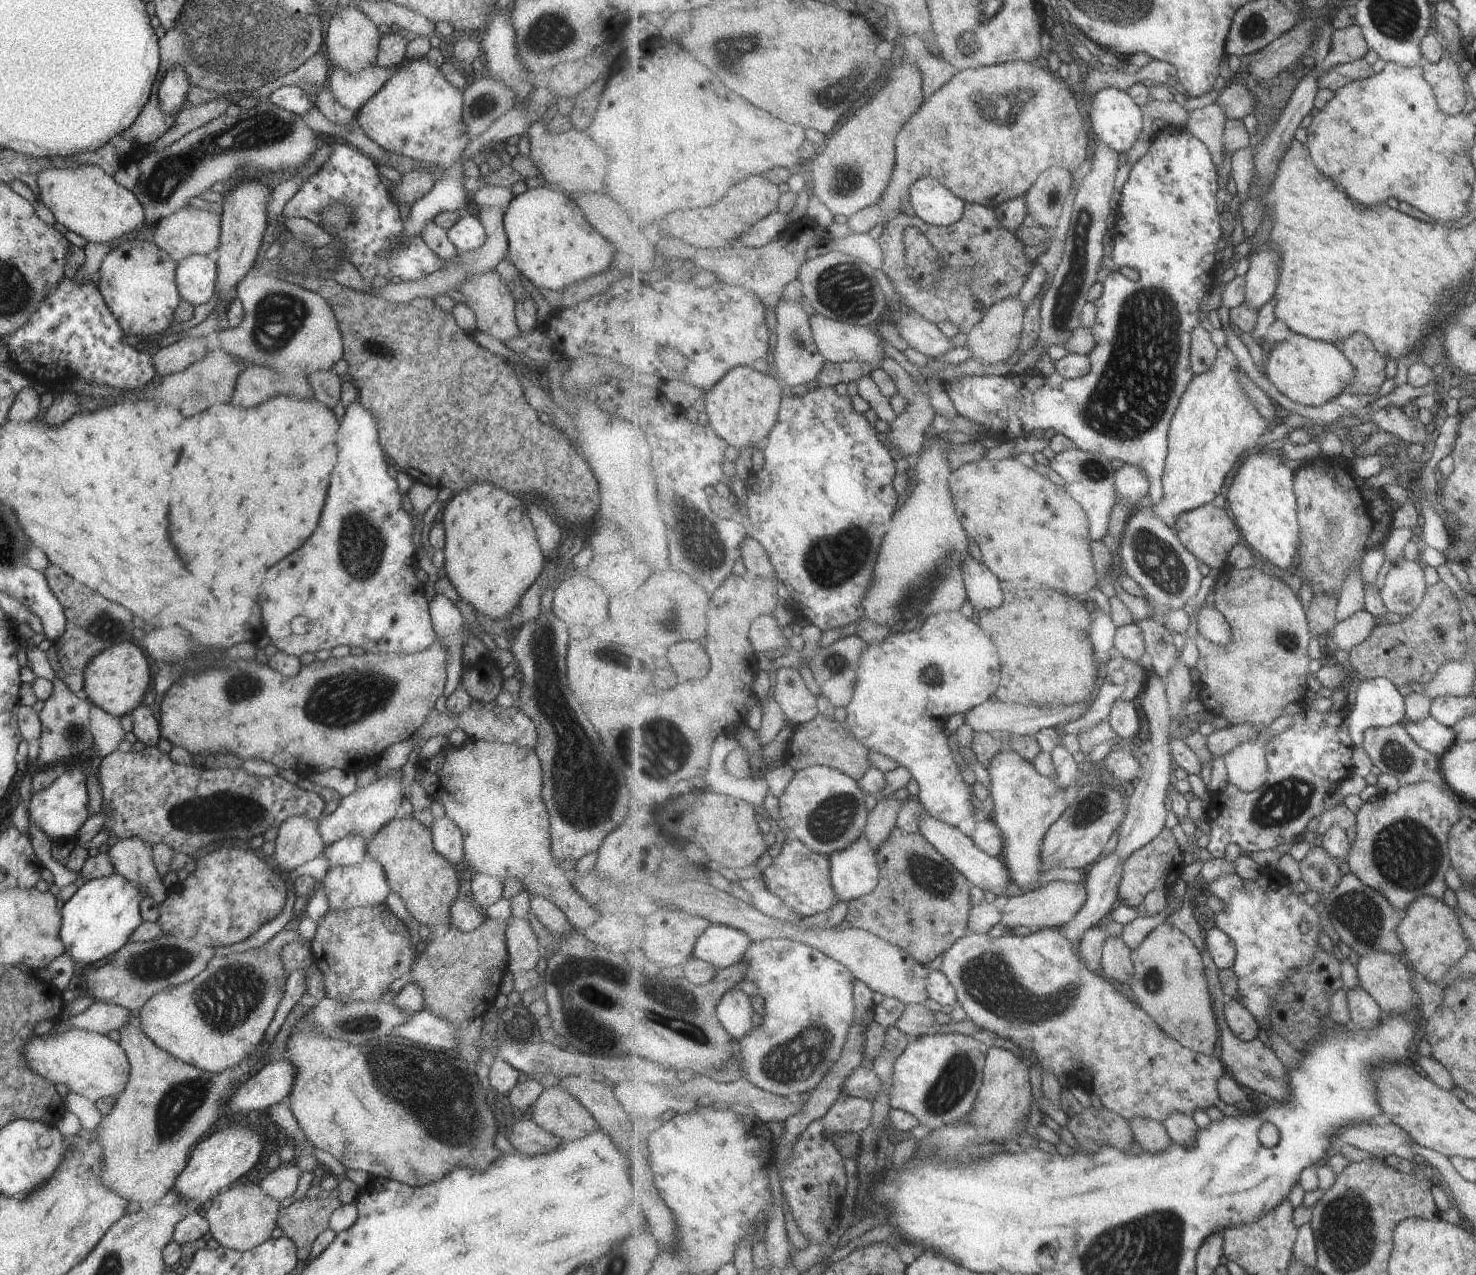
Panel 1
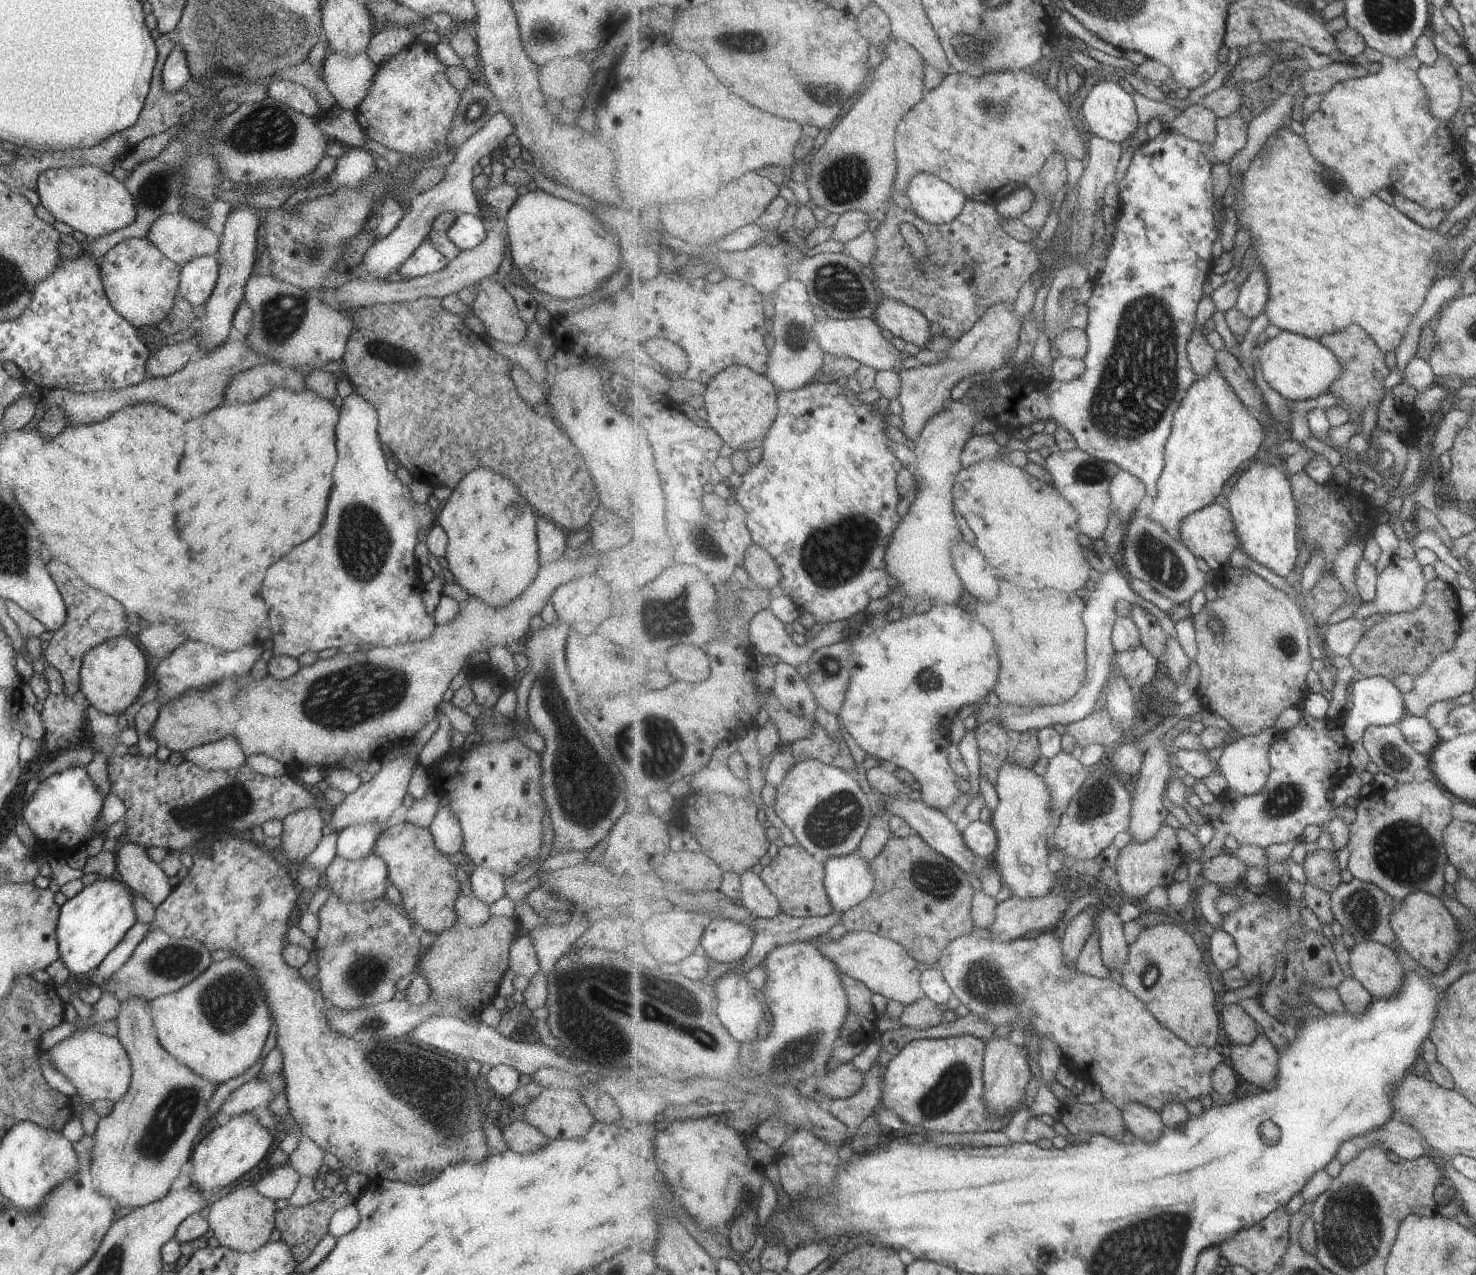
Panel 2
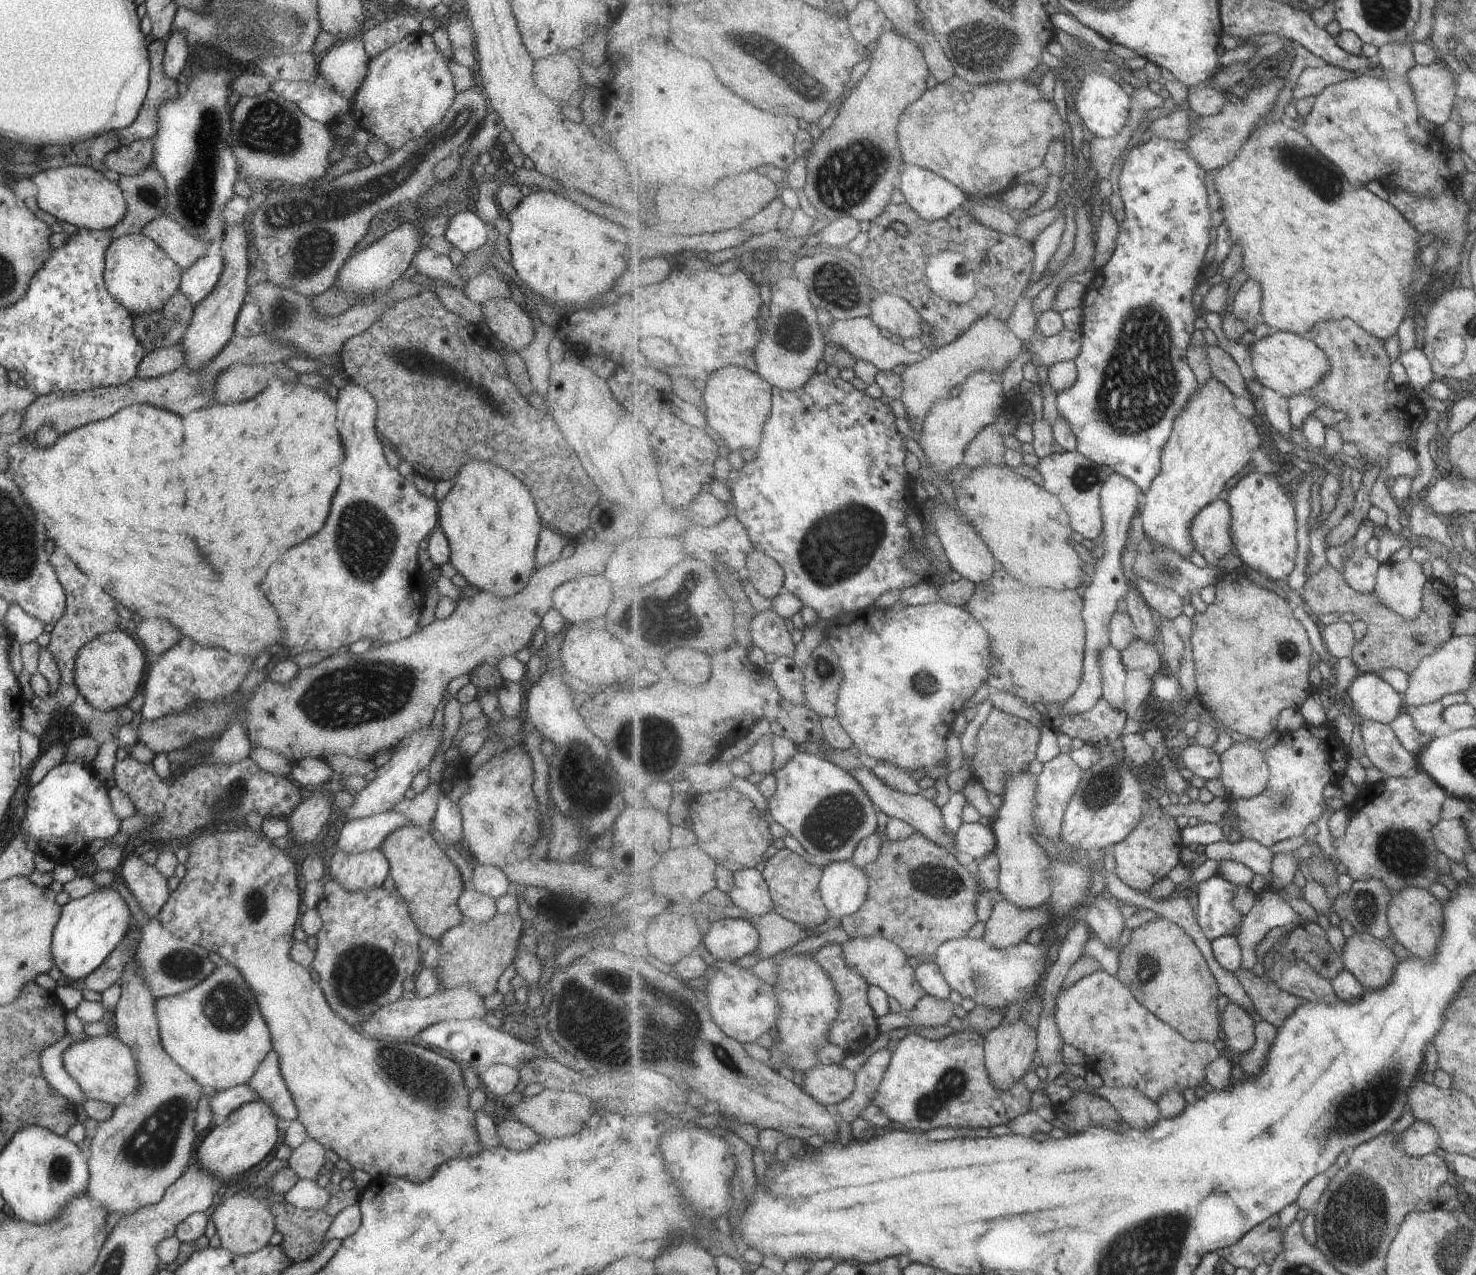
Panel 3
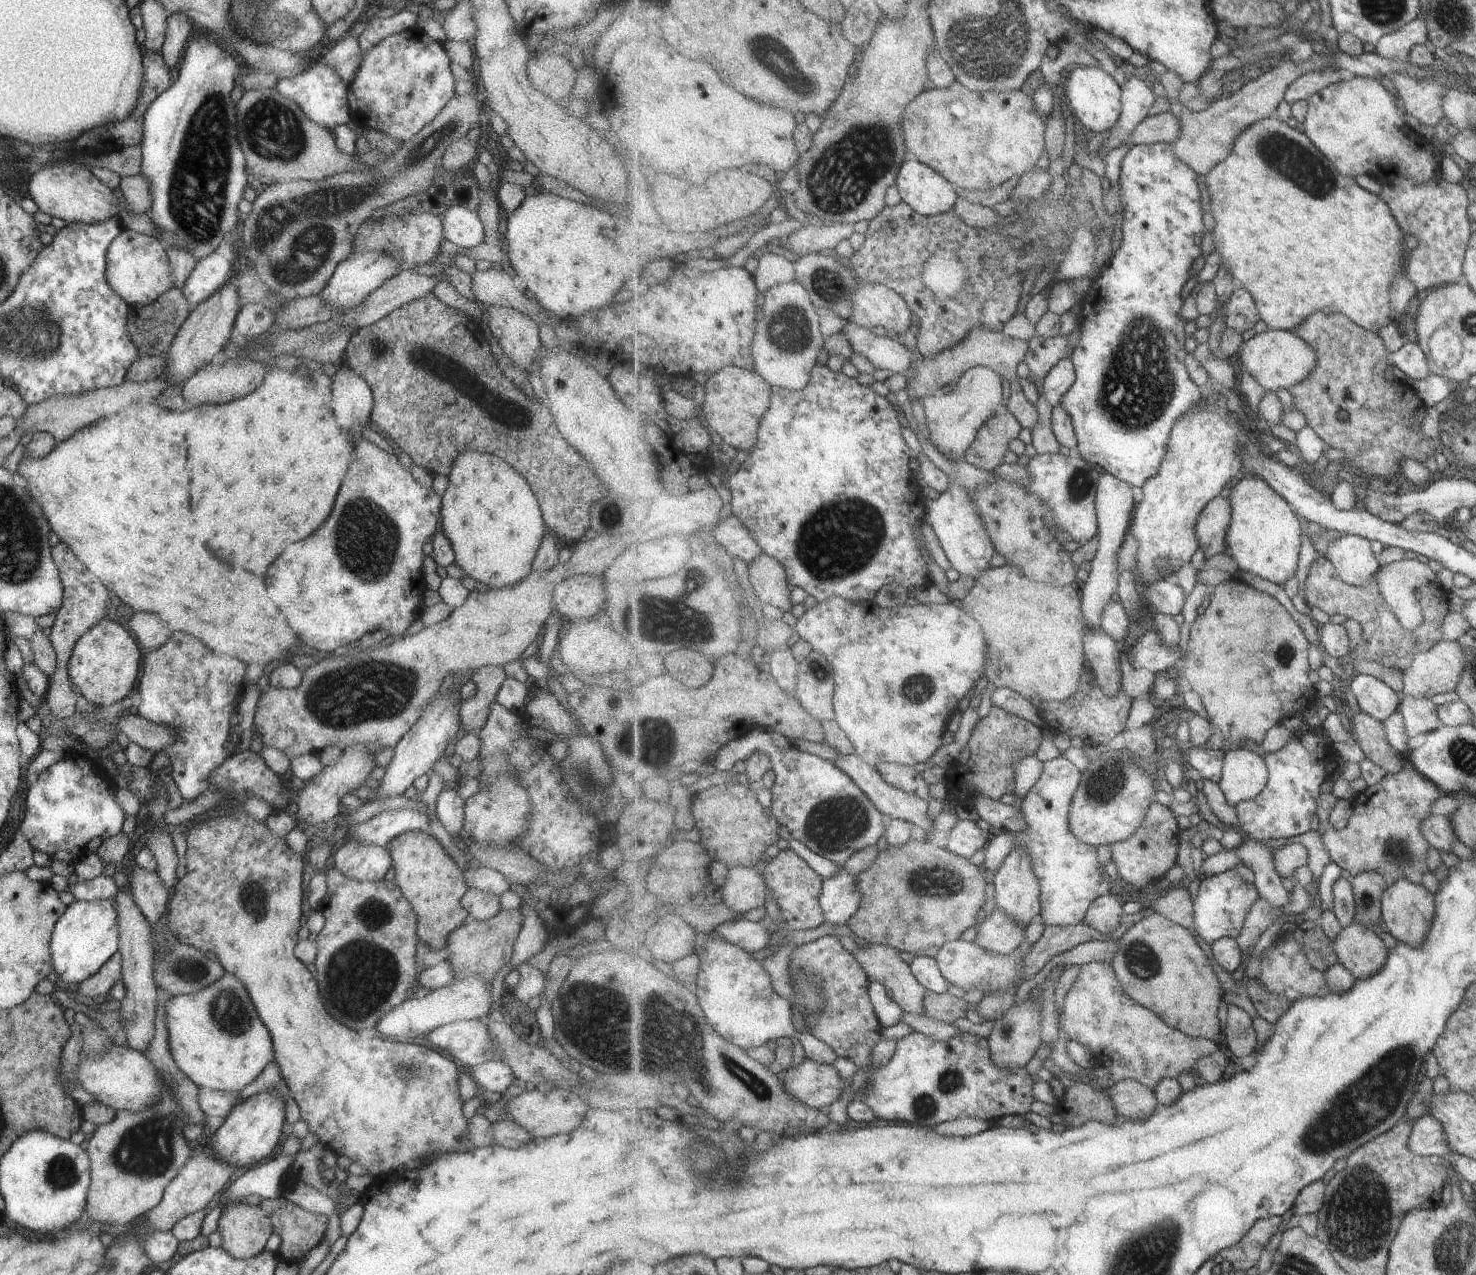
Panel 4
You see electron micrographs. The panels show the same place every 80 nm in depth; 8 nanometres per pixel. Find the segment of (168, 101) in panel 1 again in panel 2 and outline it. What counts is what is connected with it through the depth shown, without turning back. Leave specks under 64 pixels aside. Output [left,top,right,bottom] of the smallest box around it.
[161,45,191,94]

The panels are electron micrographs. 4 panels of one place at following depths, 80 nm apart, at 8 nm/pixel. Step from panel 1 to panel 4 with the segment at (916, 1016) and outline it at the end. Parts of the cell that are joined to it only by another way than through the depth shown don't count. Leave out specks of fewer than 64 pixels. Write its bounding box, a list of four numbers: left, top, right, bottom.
[921,990,976,1024]

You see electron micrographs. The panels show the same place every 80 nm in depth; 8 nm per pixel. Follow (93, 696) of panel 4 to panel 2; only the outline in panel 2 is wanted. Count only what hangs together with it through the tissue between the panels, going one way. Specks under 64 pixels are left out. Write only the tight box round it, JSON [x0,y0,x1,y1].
[78,636,148,717]

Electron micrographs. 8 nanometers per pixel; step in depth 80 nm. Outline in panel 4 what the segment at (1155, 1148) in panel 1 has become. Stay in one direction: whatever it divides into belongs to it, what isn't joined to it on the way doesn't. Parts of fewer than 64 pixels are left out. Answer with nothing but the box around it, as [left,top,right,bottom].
[1108,1079,1160,1122]

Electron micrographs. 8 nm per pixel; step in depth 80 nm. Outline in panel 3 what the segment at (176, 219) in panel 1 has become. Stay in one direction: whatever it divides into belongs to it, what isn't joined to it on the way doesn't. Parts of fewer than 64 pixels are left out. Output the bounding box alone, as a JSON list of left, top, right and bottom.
[140,214,211,272]

